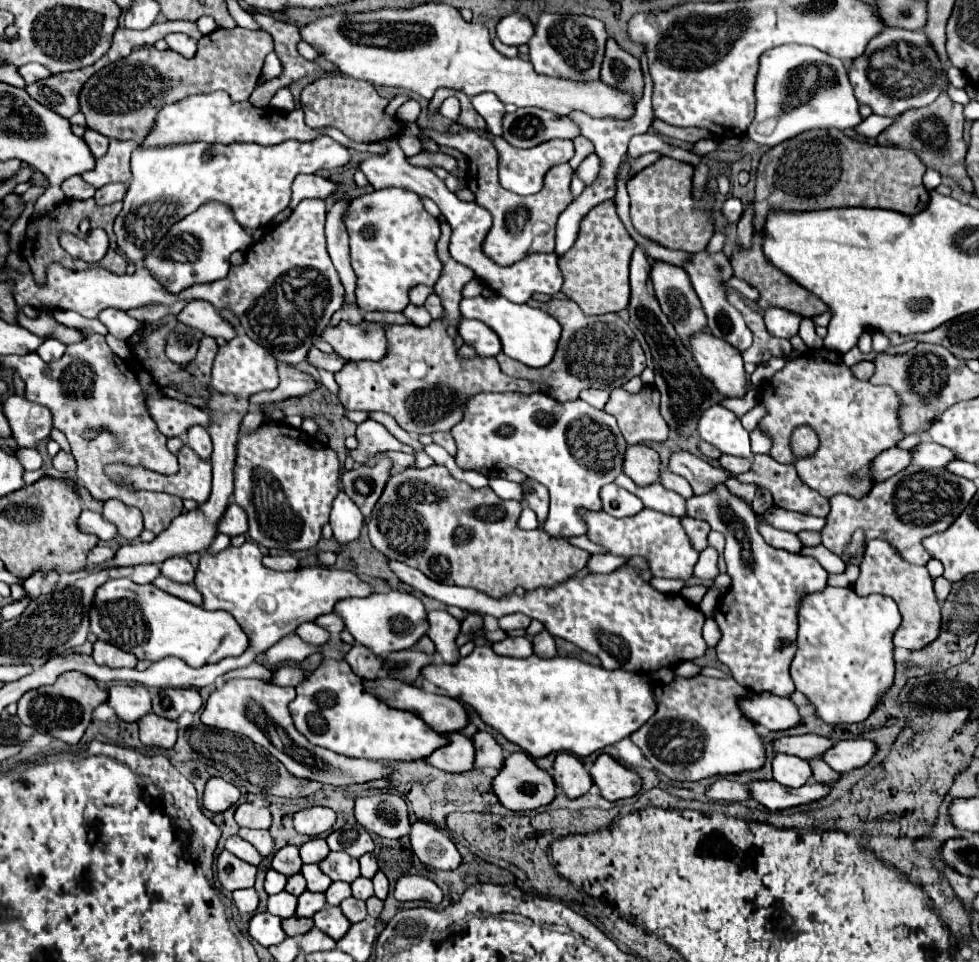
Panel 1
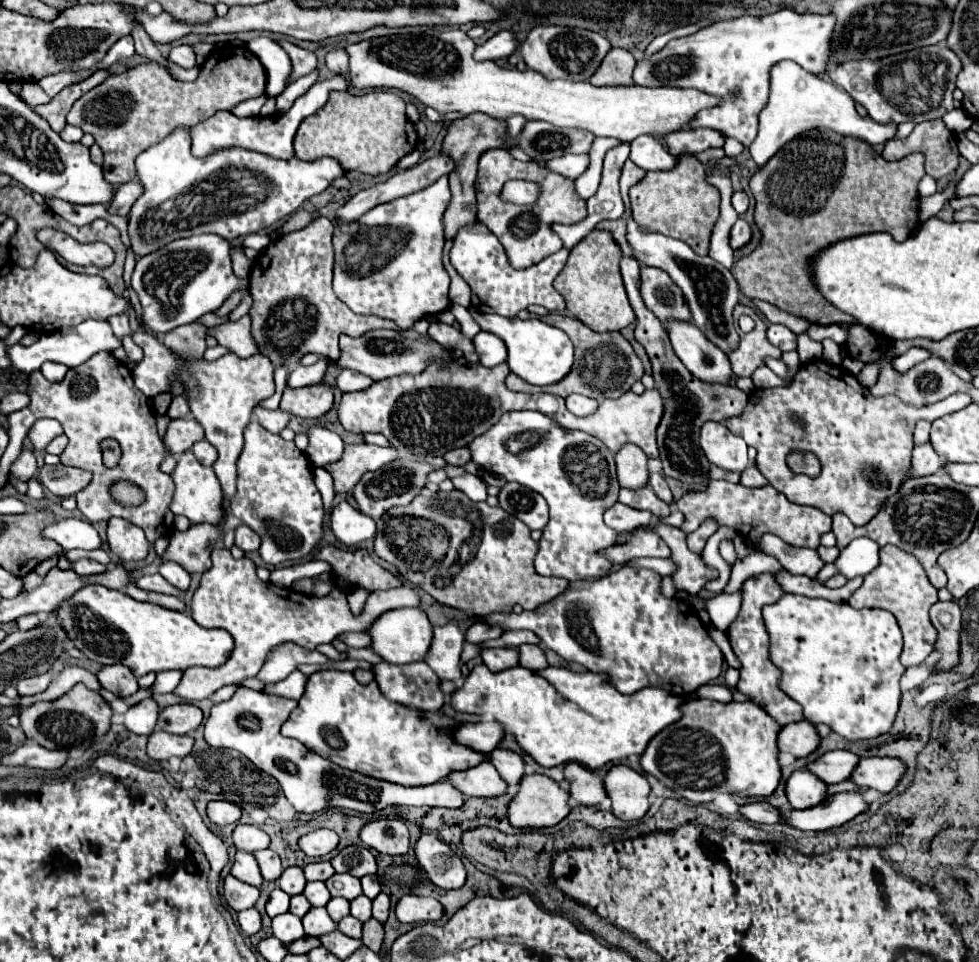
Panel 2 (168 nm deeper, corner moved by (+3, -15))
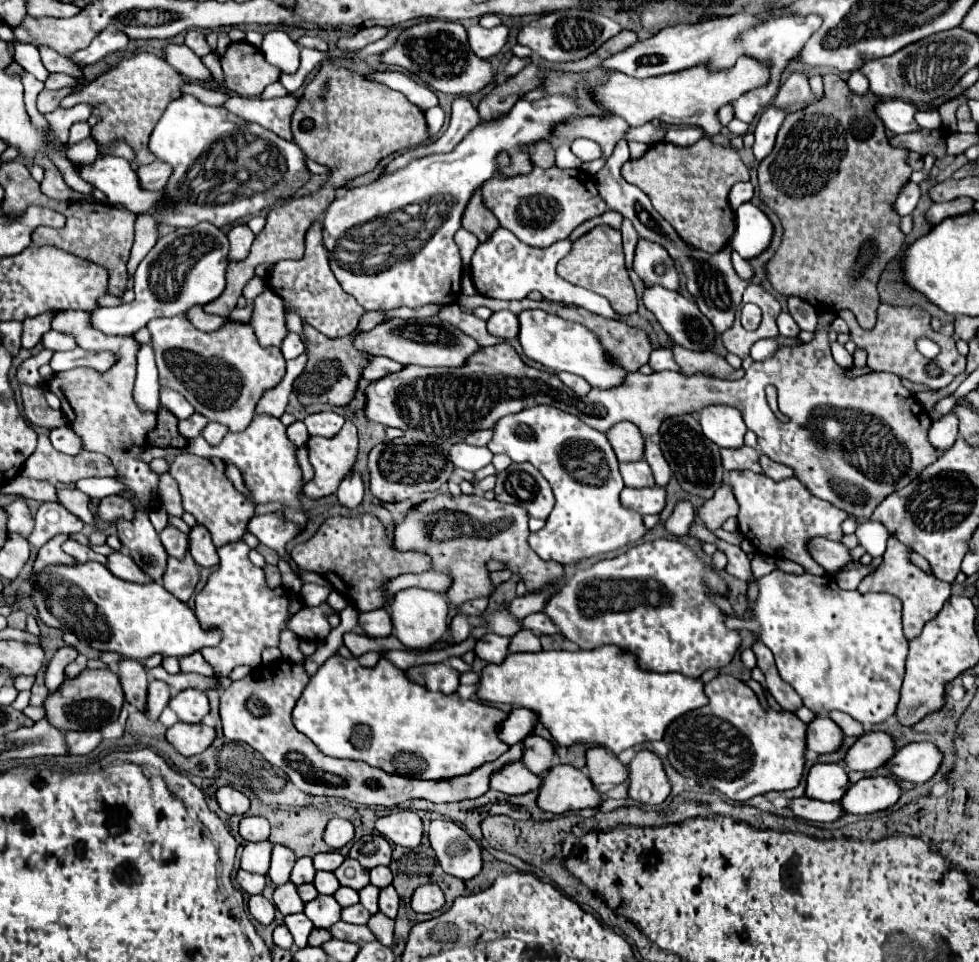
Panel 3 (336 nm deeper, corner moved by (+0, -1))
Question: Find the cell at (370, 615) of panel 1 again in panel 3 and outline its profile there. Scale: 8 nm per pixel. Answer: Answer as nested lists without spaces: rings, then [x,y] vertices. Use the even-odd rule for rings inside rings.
[[[405,589],[405,591],[399,591],[395,595],[389,611],[391,611],[391,617],[393,617],[393,635],[405,647],[423,649],[423,647],[439,641],[443,637],[443,633],[447,631],[449,599],[443,593],[425,591],[425,589]]]

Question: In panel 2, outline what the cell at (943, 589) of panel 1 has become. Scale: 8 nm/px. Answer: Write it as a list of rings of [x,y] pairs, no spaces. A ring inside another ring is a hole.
[[[938,601],[930,609],[930,619],[938,629],[936,649],[940,649],[940,659],[936,669],[950,669],[958,663],[958,633],[962,625],[960,607],[954,601]]]

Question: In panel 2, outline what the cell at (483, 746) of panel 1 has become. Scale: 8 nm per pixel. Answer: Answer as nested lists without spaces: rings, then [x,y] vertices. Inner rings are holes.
[[[496,749],[488,755],[490,755],[490,763],[496,767],[500,777],[508,785],[518,785],[518,779],[522,779],[522,775],[524,775],[522,757],[514,751],[504,751],[504,749]]]

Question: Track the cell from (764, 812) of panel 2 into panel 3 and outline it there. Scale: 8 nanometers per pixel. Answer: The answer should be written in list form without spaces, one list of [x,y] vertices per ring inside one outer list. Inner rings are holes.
[[[807,797],[793,799],[789,809],[801,819],[817,821],[817,823],[833,823],[845,815],[845,809],[839,803],[823,803],[823,801],[815,801]]]

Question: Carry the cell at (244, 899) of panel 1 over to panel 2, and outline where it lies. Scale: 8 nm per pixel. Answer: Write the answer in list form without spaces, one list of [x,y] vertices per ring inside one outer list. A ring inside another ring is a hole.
[[[254,907],[252,909],[244,909],[244,911],[238,913],[238,923],[240,923],[240,927],[242,927],[242,931],[246,935],[254,935],[262,925],[260,913]]]

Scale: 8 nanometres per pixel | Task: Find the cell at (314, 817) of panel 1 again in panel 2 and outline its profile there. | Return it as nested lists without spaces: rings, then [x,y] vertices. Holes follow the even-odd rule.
[[[316,829],[298,839],[298,847],[308,857],[324,857],[338,845],[338,835],[332,829]]]

